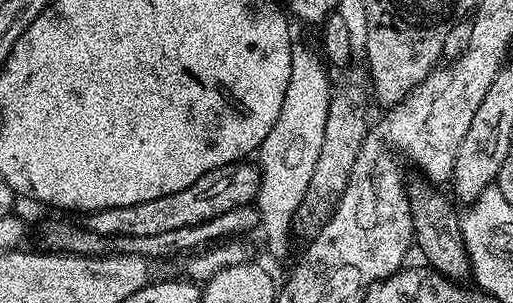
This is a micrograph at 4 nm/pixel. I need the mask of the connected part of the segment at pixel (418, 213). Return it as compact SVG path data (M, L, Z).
M420 181L409 191L409 204L411 205L411 215L413 217L413 233L415 236L416 250L421 250L421 255L426 264L433 270L439 272L443 277L454 281L465 281L470 278L471 268L469 266L469 254L465 248L463 241L463 233L461 232L461 221L459 211L449 204L450 196L444 195L444 190L438 189L434 184L428 181Z

